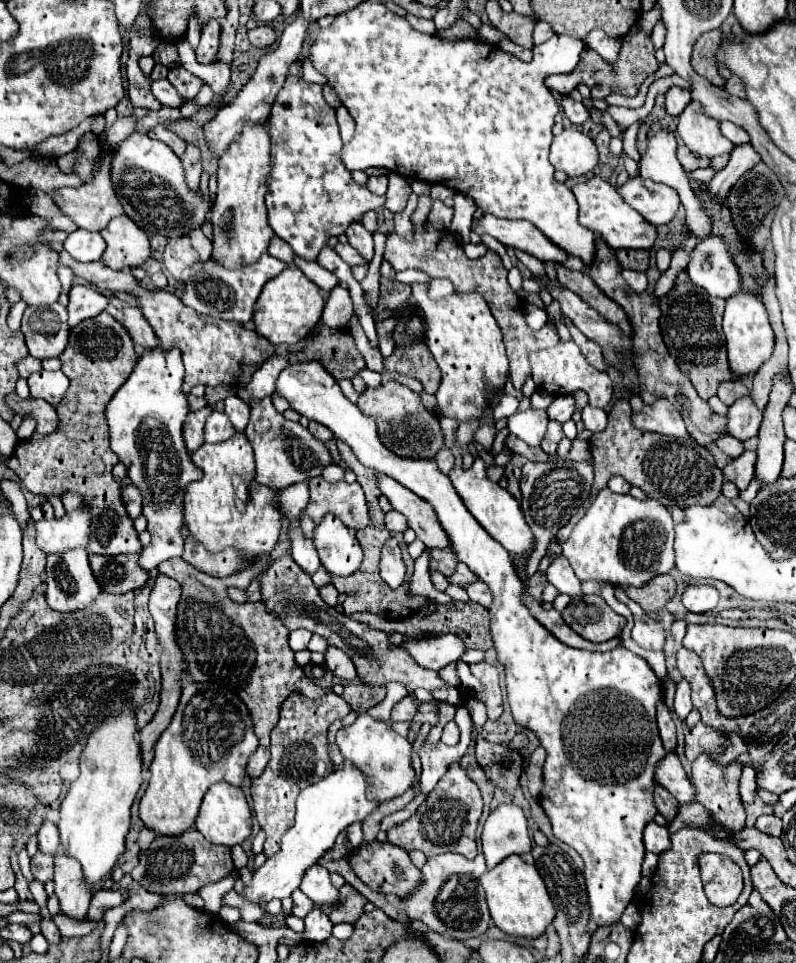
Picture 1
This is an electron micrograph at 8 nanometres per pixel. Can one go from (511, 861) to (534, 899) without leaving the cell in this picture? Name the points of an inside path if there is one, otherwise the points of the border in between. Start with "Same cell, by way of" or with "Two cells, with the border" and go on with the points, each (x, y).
Same cell, by way of (520, 887)

